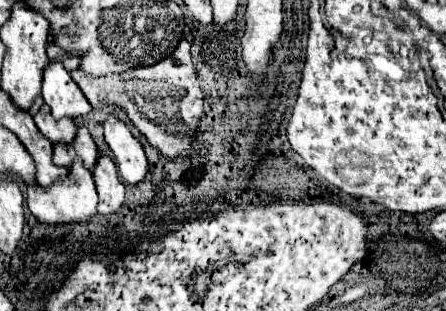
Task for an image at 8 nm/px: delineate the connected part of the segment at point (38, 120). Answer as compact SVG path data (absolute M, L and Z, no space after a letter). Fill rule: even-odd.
M43 104L41 110L33 116L39 132L49 138L51 142L71 142L71 138L75 136L75 122L71 118L61 118L61 120L55 120L49 112L49 108Z

